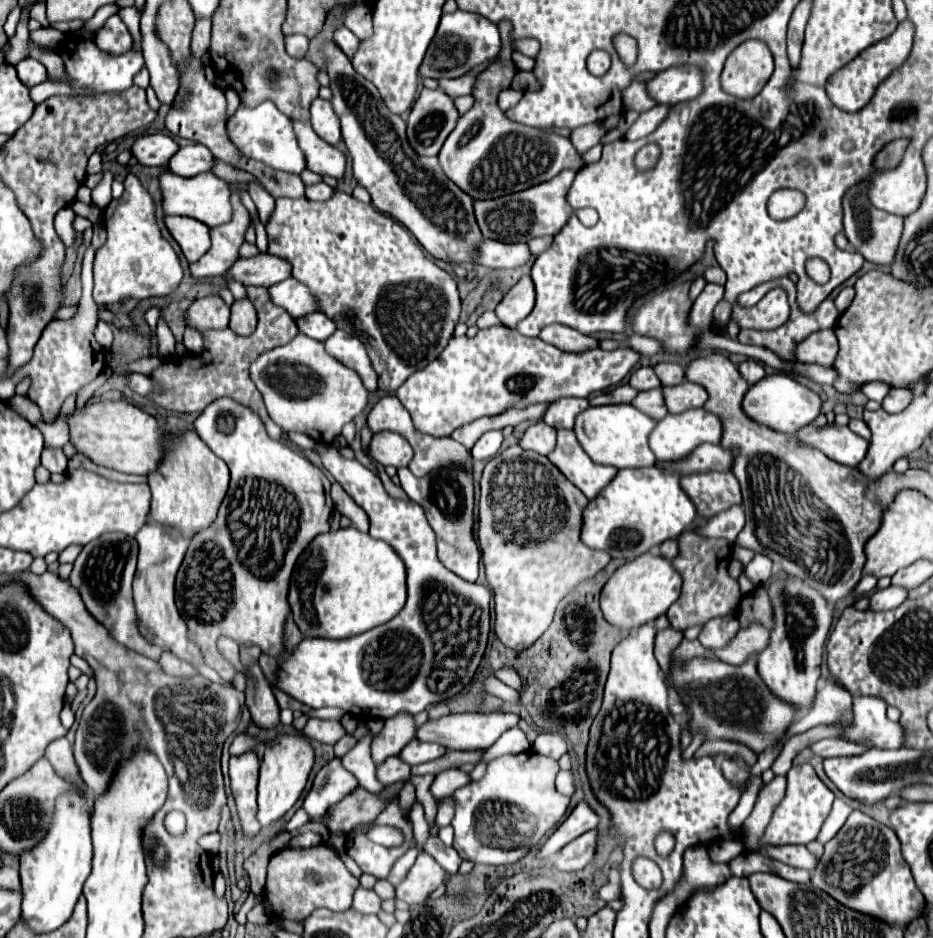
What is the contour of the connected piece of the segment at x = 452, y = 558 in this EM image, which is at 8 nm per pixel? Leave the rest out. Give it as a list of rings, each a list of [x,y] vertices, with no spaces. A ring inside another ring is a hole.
[[[446,466],[446,468],[430,472],[424,478],[416,478],[408,468],[400,468],[398,478],[400,478],[400,486],[408,494],[408,498],[424,508],[426,518],[436,532],[438,560],[450,572],[464,578],[466,582],[476,582],[480,552],[478,552],[478,544],[472,538],[472,528],[474,528],[472,474],[468,474],[466,470],[454,468],[454,466]]]

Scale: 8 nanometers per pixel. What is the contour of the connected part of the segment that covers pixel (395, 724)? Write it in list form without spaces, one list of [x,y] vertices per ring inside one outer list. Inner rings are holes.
[[[398,714],[396,718],[388,718],[382,732],[374,736],[372,742],[372,758],[374,762],[382,762],[388,756],[400,754],[400,750],[416,736],[416,724],[412,714]]]

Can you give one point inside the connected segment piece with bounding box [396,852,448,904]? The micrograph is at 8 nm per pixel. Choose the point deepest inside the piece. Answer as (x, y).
(425, 876)

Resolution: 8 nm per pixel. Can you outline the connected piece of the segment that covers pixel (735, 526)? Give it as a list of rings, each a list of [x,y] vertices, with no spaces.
[[[732,506],[732,510],[724,510],[724,514],[708,518],[706,524],[700,528],[700,534],[708,538],[726,538],[734,542],[742,528],[744,528],[744,510],[742,506]]]

